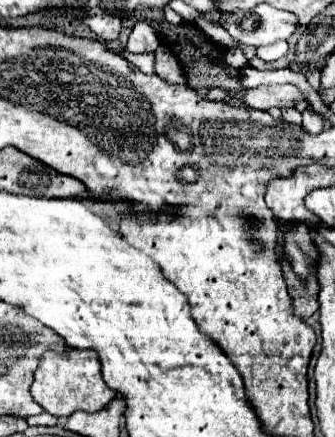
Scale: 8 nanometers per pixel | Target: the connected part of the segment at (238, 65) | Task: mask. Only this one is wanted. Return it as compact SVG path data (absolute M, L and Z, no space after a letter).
M229 48L224 58L228 65L236 69L242 69L248 64L248 59L240 48Z

